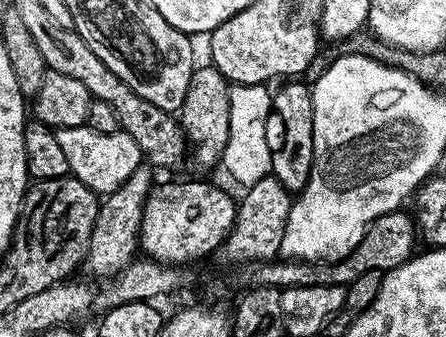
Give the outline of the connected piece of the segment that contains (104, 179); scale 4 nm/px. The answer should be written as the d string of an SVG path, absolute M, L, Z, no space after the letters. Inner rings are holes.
M84 124L56 130L56 135L59 147L63 147L65 152L70 174L91 187L98 195L108 195L123 187L123 183L127 183L127 179L131 179L131 175L143 164L139 143L135 143L135 139L131 139L131 135L123 131L104 133Z

